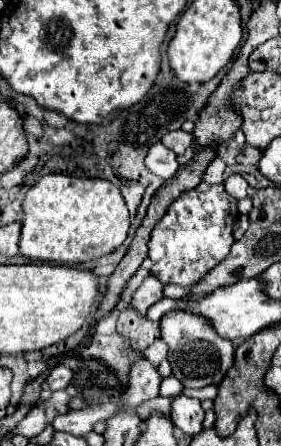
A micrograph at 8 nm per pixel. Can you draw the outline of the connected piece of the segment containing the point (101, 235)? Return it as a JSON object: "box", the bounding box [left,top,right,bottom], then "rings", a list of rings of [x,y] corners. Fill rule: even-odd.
{"box":[19,174,129,264],"rings":[[[47,174],[23,200],[19,254],[31,260],[81,264],[115,252],[127,238],[129,212],[119,188],[101,178]]]}

